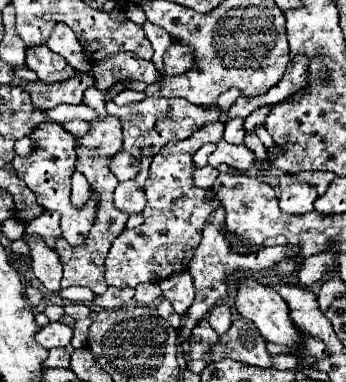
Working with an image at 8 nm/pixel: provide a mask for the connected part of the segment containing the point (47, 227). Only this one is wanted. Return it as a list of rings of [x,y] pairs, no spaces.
[[[45,211],[41,217],[33,219],[33,221],[25,227],[25,235],[29,235],[29,237],[39,237],[49,249],[55,249],[55,241],[61,237],[59,219],[61,219],[59,213]]]

